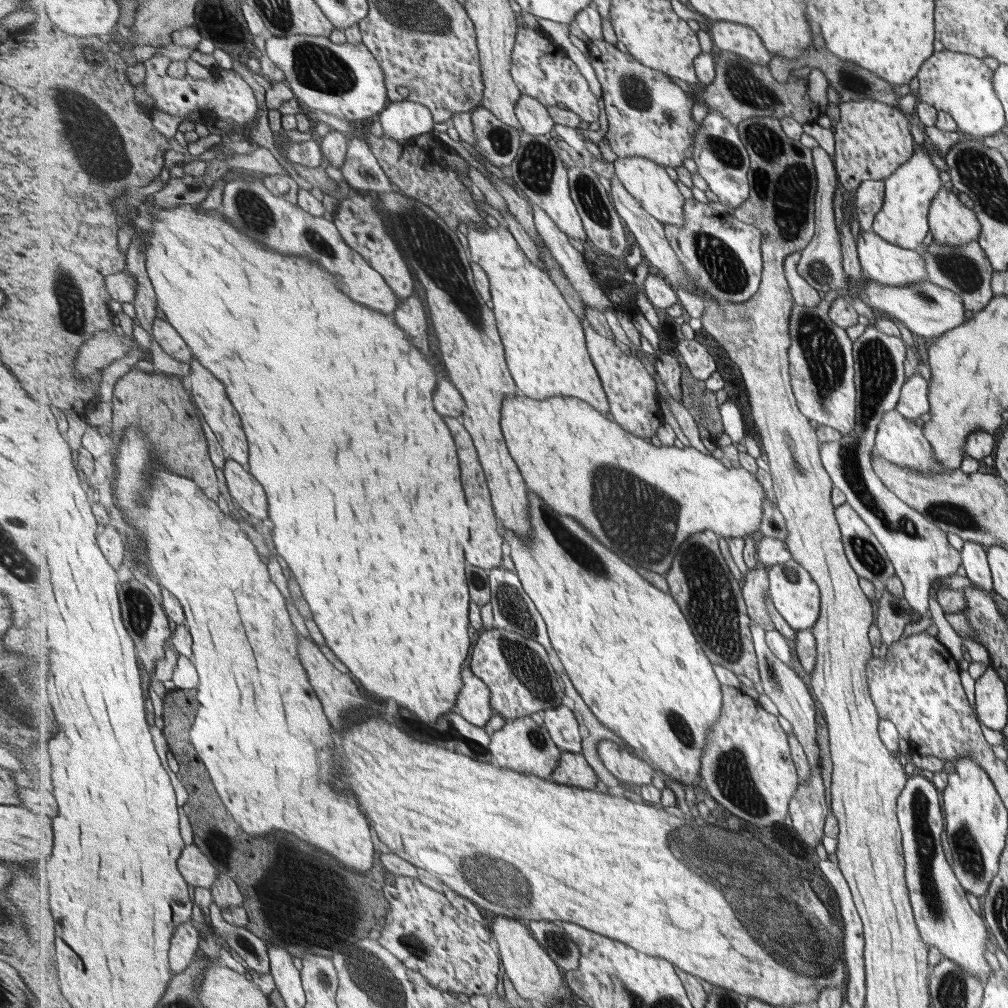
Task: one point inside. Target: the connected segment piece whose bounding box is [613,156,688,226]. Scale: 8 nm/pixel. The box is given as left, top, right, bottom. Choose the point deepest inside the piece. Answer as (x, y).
(653, 185)

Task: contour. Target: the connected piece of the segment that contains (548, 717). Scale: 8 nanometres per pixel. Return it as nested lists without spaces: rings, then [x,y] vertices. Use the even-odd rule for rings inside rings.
[[[561,705],[542,713],[544,723],[556,745],[564,752],[581,753],[584,728],[578,714]]]

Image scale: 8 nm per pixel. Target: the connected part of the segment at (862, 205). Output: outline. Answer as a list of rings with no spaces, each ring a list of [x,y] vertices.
[[[866,180],[855,194],[858,227],[873,229],[875,217],[881,212],[884,202],[884,184],[881,180]]]

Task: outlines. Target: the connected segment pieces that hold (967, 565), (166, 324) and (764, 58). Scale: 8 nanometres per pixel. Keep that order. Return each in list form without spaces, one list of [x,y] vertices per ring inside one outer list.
[[[963,541],[960,548],[960,564],[965,570],[966,577],[974,584],[985,591],[992,590],[992,578],[986,548],[979,543]]]
[[[156,317],[151,334],[162,350],[173,359],[189,364],[195,358],[193,350],[181,337],[181,333],[167,319]]]
[[[717,20],[713,23],[711,34],[720,50],[734,52],[755,64],[767,65],[772,61],[772,52],[765,46],[759,33],[750,26]]]

